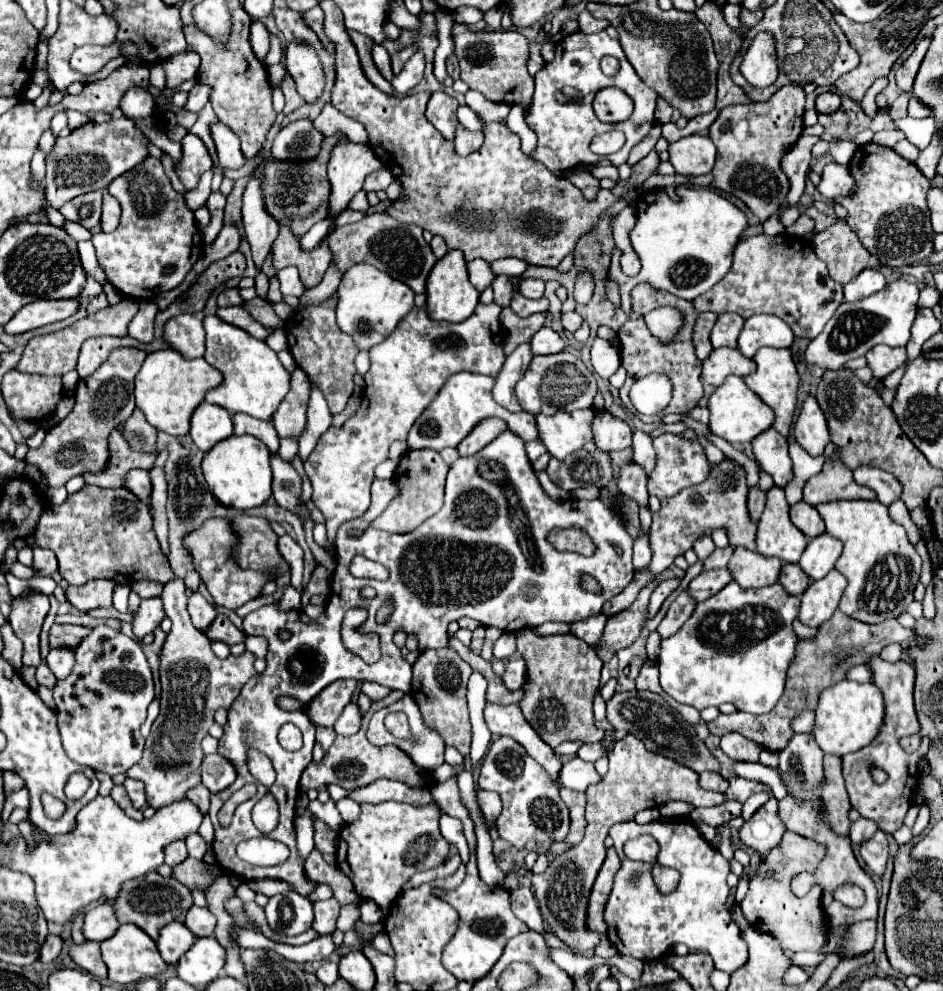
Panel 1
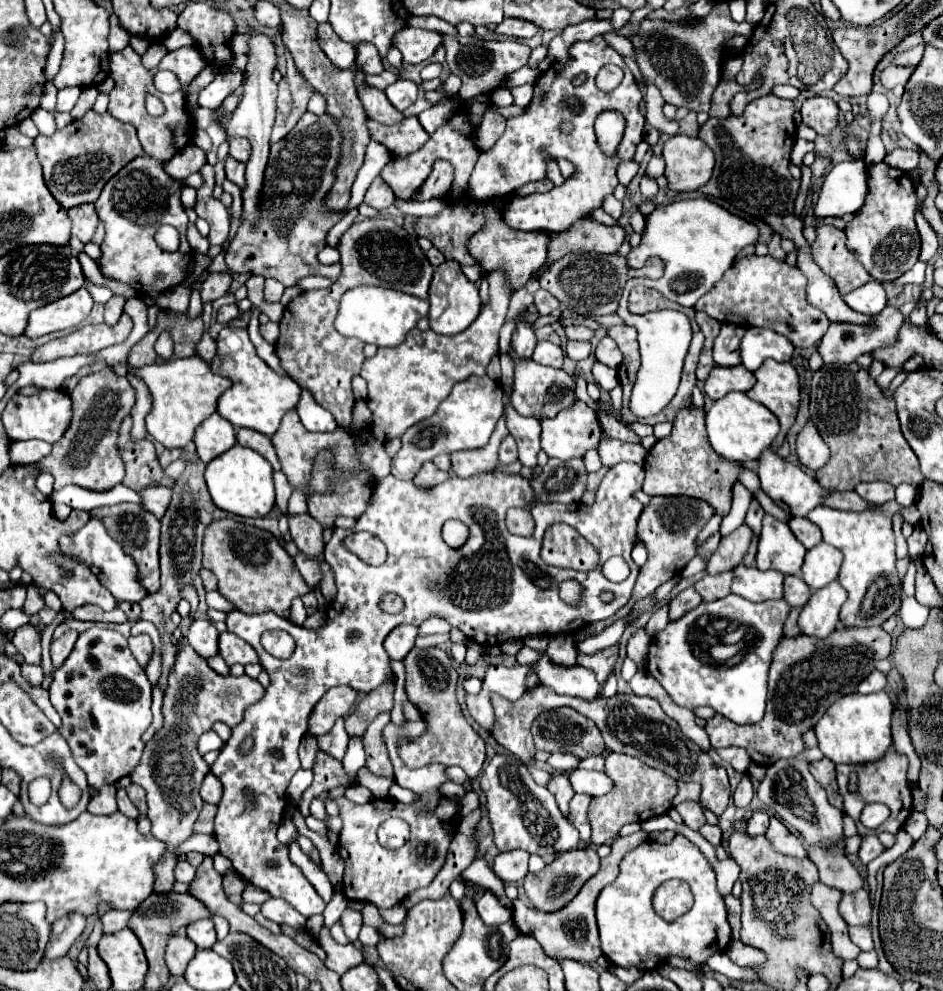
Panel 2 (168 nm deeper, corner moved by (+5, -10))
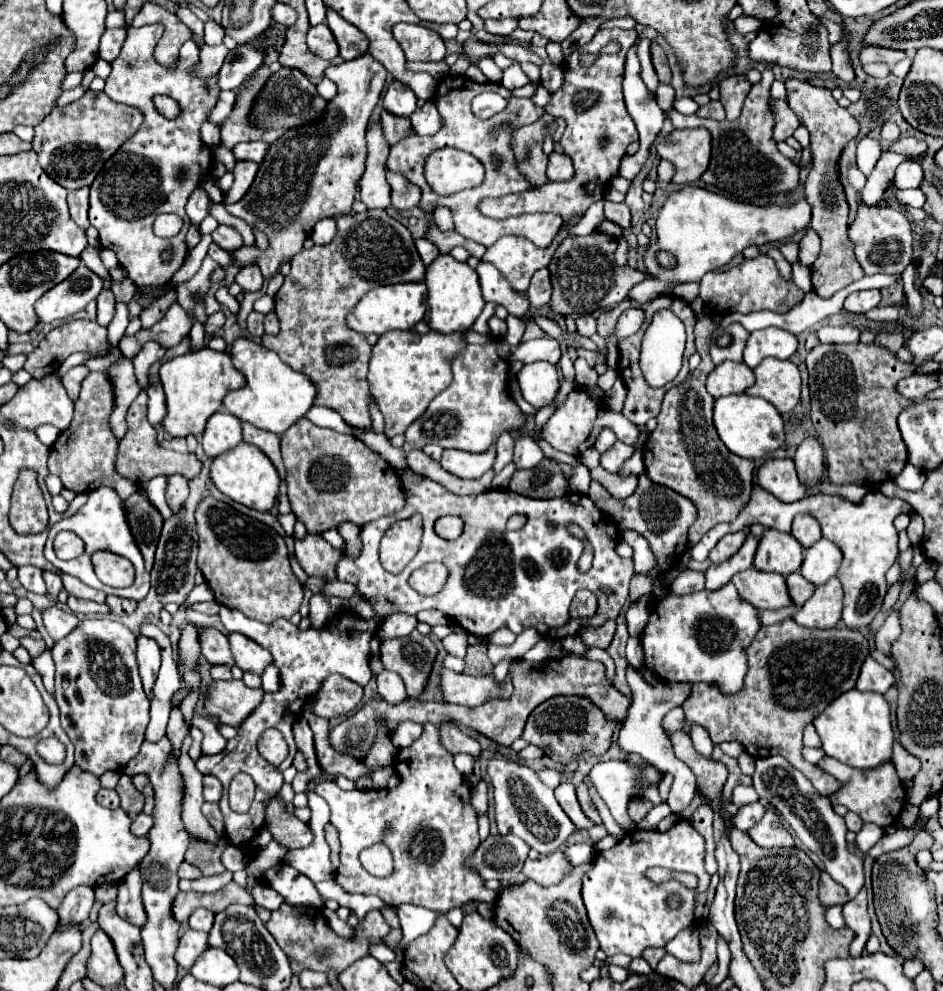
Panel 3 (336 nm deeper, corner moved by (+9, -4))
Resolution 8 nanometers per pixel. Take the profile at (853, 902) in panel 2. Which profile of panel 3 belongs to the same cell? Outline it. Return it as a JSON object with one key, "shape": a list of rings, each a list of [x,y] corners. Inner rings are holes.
{"shape":[[[862,889],[856,895],[856,901],[850,901],[844,905],[844,919],[846,919],[846,925],[854,931],[854,939],[848,947],[850,957],[860,957],[872,933],[872,923],[870,923],[868,905],[866,905],[866,889]]]}

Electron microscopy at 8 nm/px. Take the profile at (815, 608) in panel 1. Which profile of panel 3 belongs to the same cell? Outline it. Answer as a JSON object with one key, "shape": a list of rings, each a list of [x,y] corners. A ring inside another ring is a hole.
{"shape":[[[832,577],[828,583],[818,585],[814,595],[800,607],[794,621],[810,629],[832,629],[842,615],[842,583]]]}

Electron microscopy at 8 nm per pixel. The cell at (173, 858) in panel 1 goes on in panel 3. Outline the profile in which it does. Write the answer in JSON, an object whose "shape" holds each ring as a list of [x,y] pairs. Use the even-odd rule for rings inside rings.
{"shape":[[[186,861],[180,865],[178,875],[180,875],[180,879],[200,879],[202,877],[200,869],[194,867],[194,865],[190,865],[190,863],[186,863]]]}

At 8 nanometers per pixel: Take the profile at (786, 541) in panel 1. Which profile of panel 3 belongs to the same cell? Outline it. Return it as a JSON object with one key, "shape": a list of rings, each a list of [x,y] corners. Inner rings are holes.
{"shape":[[[766,529],[754,557],[754,567],[760,571],[780,573],[786,577],[800,569],[802,557],[804,547],[790,533]]]}

